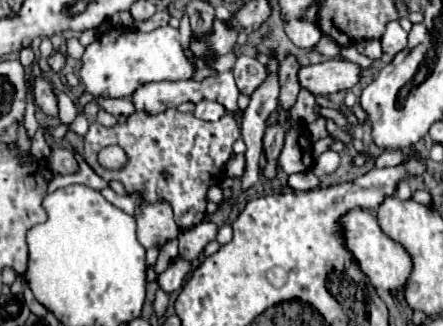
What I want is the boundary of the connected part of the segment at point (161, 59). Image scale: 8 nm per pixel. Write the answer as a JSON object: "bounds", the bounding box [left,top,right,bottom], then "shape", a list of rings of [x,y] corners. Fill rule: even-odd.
{"bounds":[80,25,194,97],"shape":[[[166,25],[150,33],[140,33],[136,29],[112,27],[100,33],[82,55],[80,81],[86,91],[102,97],[130,97],[134,91],[152,81],[184,81],[192,79],[194,65],[186,57],[180,45],[178,29]]]}

